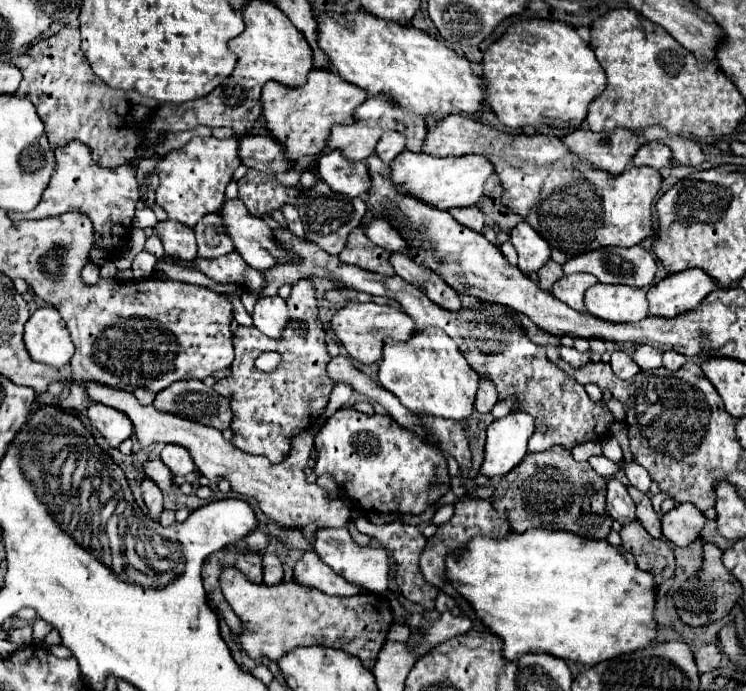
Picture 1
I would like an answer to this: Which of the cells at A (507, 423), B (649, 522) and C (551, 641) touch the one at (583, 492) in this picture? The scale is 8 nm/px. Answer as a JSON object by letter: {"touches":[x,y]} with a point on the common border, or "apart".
{"A":{"touches":[512,468]},"B":"apart","C":{"touches":[560,531]}}

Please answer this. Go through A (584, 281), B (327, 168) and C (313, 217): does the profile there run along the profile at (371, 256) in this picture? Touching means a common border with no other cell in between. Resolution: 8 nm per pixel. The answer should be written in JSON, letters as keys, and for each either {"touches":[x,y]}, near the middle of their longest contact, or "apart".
{"A":"apart","B":"apart","C":{"touches":[346,239]}}

